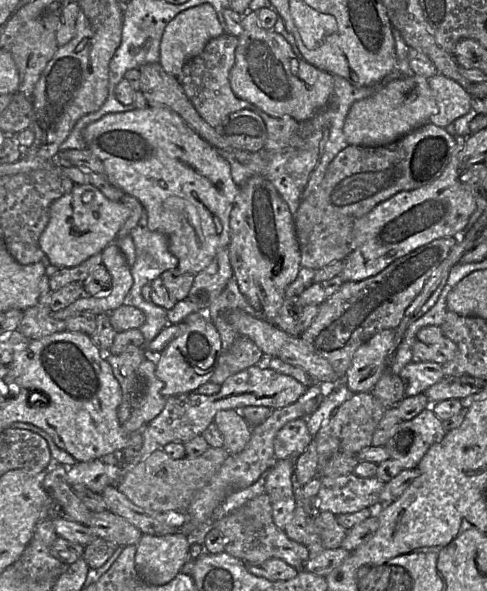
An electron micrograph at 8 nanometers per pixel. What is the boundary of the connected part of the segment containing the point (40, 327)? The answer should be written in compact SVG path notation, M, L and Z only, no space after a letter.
M36 305L24 311L17 329L29 340L37 340L51 334L66 330L65 320L51 316L49 307Z

